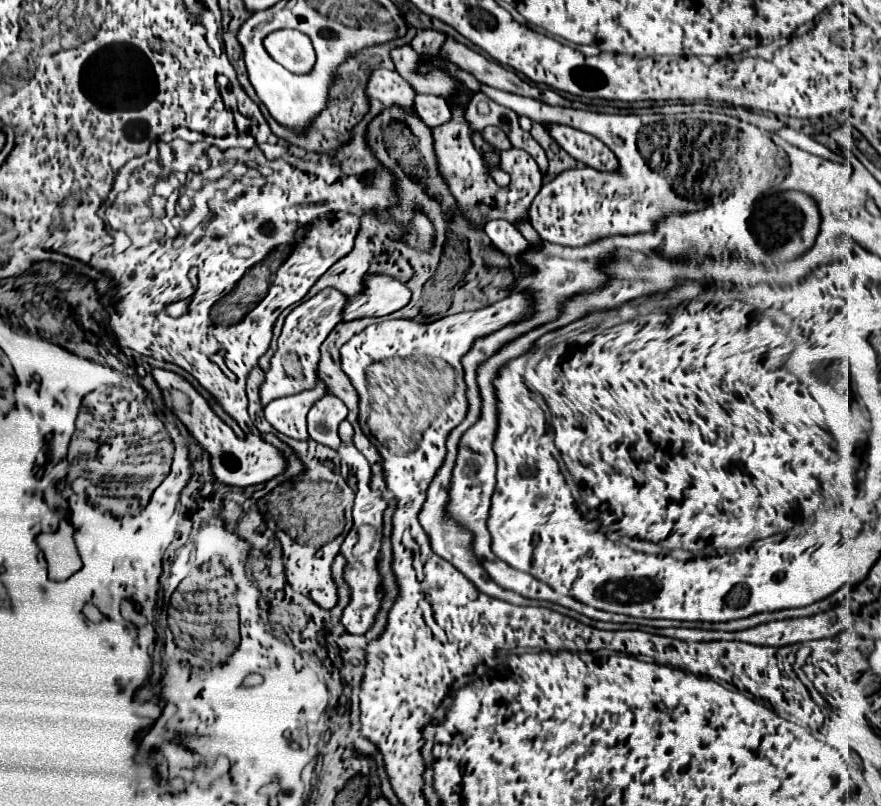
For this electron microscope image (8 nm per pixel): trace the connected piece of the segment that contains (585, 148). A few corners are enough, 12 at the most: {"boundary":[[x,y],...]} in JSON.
{"boundary":[[547,126],[575,160],[615,170],[615,154],[595,136]]}

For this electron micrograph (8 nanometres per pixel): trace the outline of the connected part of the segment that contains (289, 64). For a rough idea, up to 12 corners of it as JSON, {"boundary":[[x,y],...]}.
{"boundary":[[275,30],[265,40],[269,56],[293,74],[315,66],[311,38]]}

